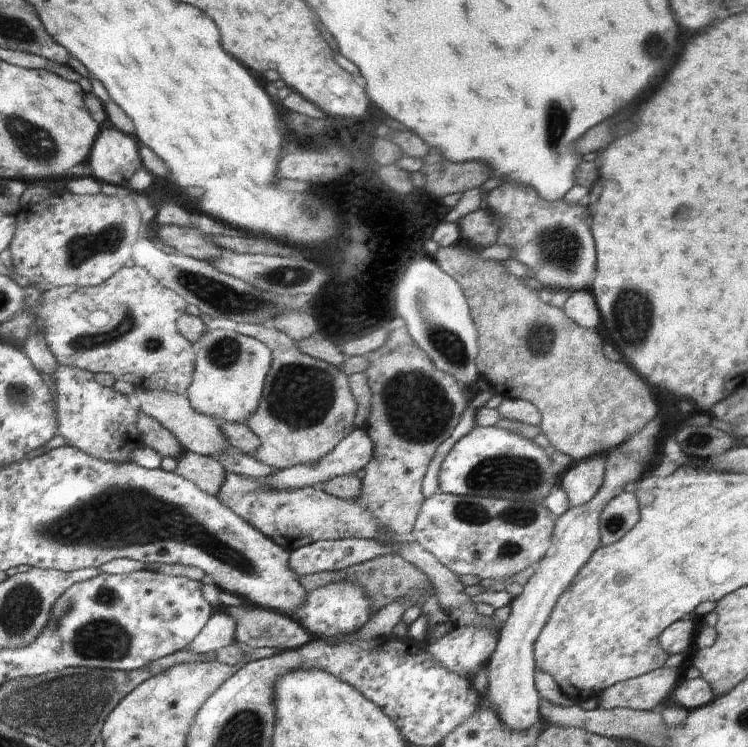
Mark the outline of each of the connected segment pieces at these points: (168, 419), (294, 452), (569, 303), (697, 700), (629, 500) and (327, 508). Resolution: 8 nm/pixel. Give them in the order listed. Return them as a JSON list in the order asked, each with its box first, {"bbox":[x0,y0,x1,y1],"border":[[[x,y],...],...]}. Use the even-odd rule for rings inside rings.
[{"bbox":[131,389,233,457],"border":[[[141,389],[131,397],[134,404],[140,411],[156,419],[168,432],[171,432],[175,439],[181,444],[184,451],[192,451],[209,457],[220,457],[228,450],[233,450],[223,431],[223,421],[218,418],[197,413],[186,394],[179,395],[165,390]]]},{"bbox":[235,323,357,471],"border":[[[238,323],[235,330],[266,344],[273,357],[258,408],[246,422],[260,440],[259,449],[252,457],[278,471],[296,465],[315,465],[322,457],[330,454],[340,440],[356,429],[354,416],[357,403],[348,387],[347,376],[334,365],[304,354],[296,342],[271,324]]]},{"bbox":[563,290,602,329],"border":[[[590,290],[574,291],[563,305],[566,315],[579,327],[595,329],[602,326],[601,316]]]},{"bbox":[667,677,715,711],"border":[[[698,677],[696,680],[685,678],[677,684],[667,703],[691,711],[712,702],[715,697],[710,684],[706,680],[702,680],[702,677]]]},{"bbox":[599,491,640,544],"border":[[[622,491],[602,509],[599,518],[601,544],[618,542],[640,520],[640,508],[634,493]]]},{"bbox":[217,326,469,552],"border":[[[405,326],[390,331],[386,342],[371,352],[369,358],[369,367],[364,373],[368,377],[368,386],[373,395],[370,415],[363,428],[372,439],[374,450],[364,468],[361,495],[357,499],[338,498],[318,486],[275,491],[263,487],[261,481],[225,472],[224,482],[217,494],[222,504],[288,552],[318,540],[352,537],[378,540],[379,537],[389,535],[412,540],[414,523],[426,498],[422,494],[421,484],[428,464],[436,448],[452,434],[469,404],[456,379],[434,366],[432,359],[411,339]]]}]

